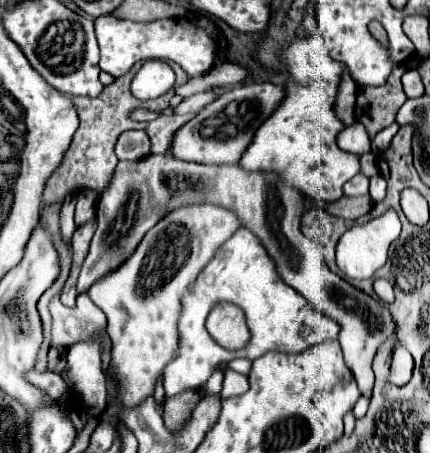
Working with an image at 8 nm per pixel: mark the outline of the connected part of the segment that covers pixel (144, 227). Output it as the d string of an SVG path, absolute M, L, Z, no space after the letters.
M148 155L138 161L118 161L116 173L112 175L108 189L100 193L96 205L98 227L78 275L78 293L88 293L88 285L92 285L92 281L98 281L100 277L112 273L112 269L118 269L136 251L146 231L150 231L166 213L194 203L220 205L234 211L242 227L250 229L264 243L282 281L300 293L314 309L340 325L344 361L354 373L360 393L364 397L372 397L376 383L372 357L386 337L392 335L392 317L388 309L360 289L334 289L334 275L324 261L322 247L304 239L300 233L300 217L308 209L306 197L278 181L280 179L272 173L244 173L238 165L202 165L166 155Z

